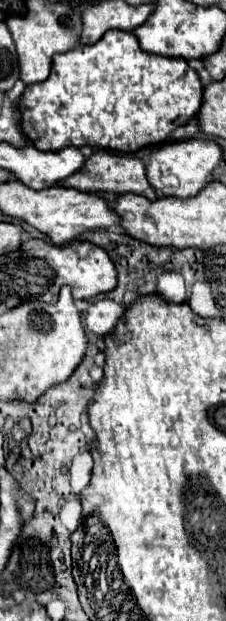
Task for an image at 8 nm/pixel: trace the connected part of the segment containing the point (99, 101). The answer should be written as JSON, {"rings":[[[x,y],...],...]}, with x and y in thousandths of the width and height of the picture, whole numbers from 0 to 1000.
{"rings":[[[478,48],[407,74],[327,77],[301,87],[248,87],[212,132],[115,138],[115,148],[88,161],[88,180],[106,184],[106,196],[159,209],[159,222],[142,222],[142,229],[177,242],[257,245],[301,235],[407,235],[513,245],[602,245],[646,235],[743,229],[752,216],[788,203],[814,203],[867,190],[894,171],[894,155],[903,138],[885,122],[814,93],[655,87],[619,77],[611,61],[584,52]]]}

